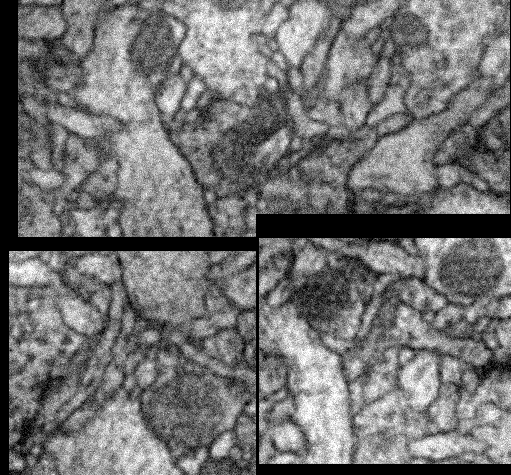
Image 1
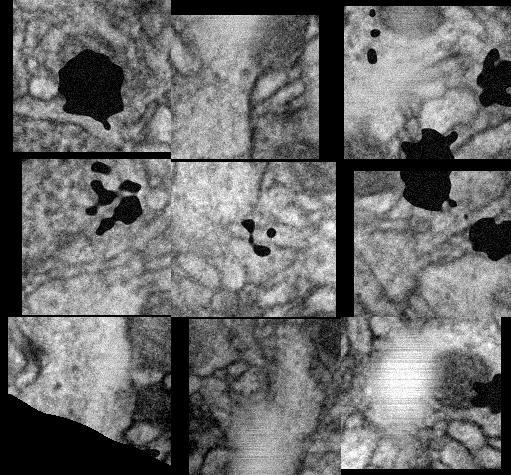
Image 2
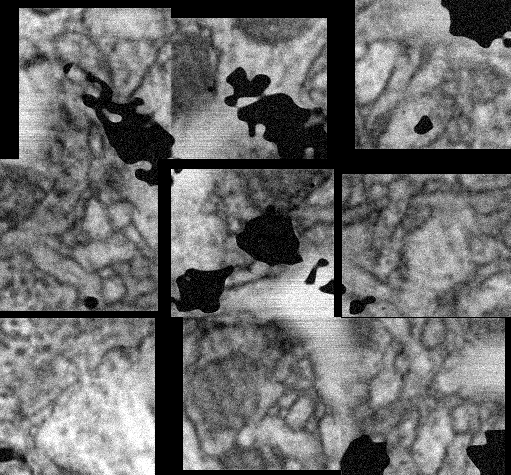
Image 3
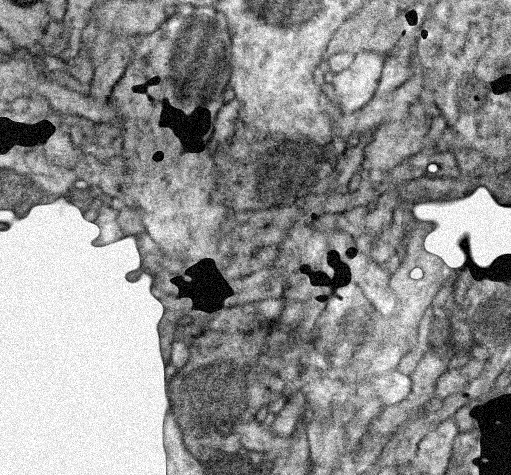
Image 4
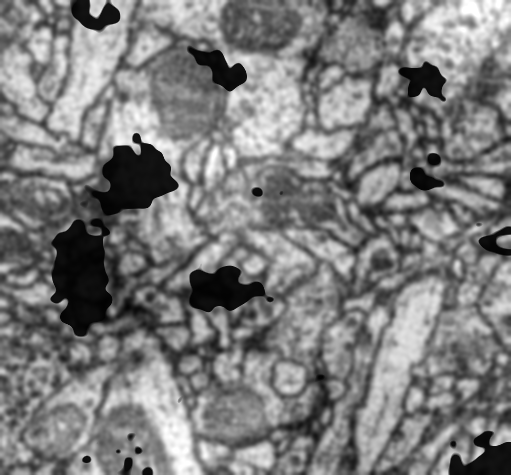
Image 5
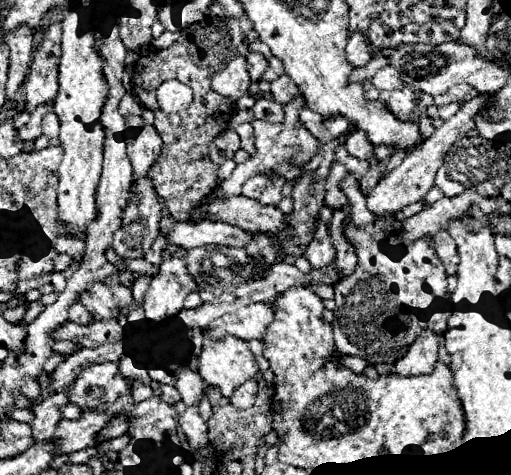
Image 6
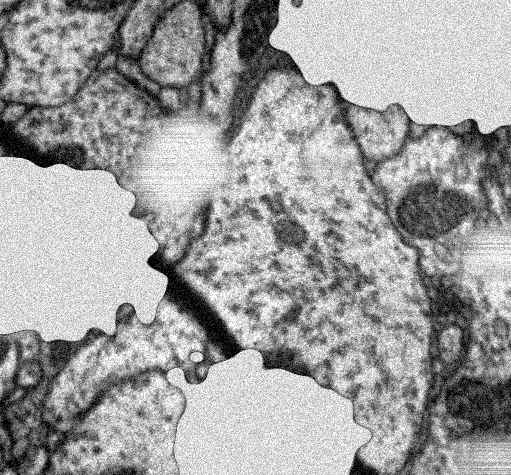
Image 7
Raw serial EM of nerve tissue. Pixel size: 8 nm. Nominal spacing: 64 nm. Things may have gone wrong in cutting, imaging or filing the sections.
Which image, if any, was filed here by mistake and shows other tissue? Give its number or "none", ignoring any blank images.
7

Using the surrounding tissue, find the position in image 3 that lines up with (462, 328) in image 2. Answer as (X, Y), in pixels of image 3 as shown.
(491, 284)

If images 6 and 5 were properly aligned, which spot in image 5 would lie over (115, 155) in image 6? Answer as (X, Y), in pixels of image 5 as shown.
(364, 345)

